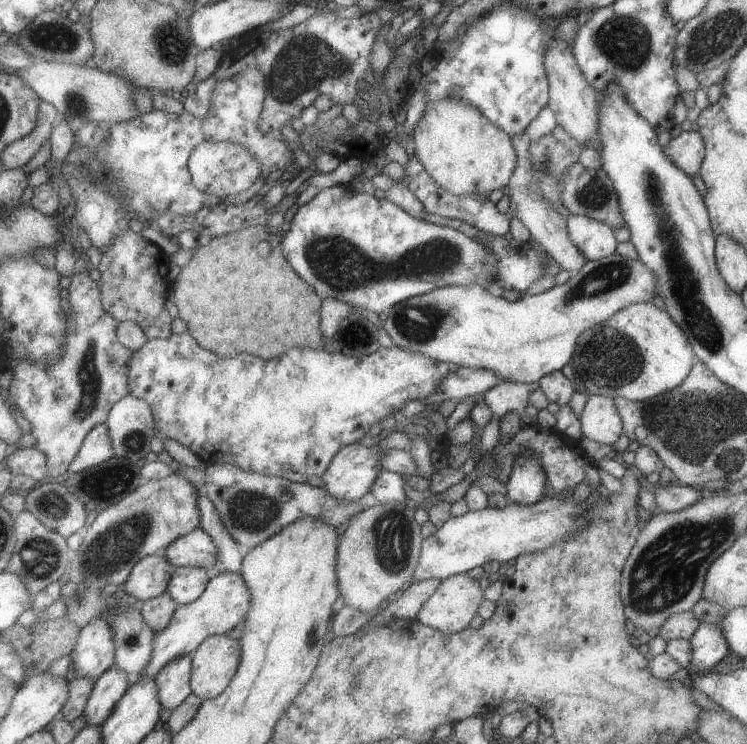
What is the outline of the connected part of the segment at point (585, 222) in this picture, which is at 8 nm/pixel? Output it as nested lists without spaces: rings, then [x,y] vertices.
[[[570,214],[565,217],[572,244],[589,260],[601,259],[617,252],[613,229],[599,220]]]

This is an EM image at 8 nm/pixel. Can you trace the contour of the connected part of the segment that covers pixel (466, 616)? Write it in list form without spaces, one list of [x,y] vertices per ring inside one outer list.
[[[468,574],[450,576],[442,581],[428,602],[420,607],[415,620],[446,634],[455,633],[469,626],[472,618],[478,615],[478,608],[484,599],[483,590],[477,580],[470,578]]]

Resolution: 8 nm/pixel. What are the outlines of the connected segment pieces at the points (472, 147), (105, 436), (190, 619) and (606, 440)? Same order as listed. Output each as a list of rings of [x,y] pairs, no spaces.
[[[450,96],[436,102],[427,102],[423,115],[412,131],[412,137],[415,144],[414,154],[420,159],[428,174],[454,196],[490,194],[498,188],[506,189],[518,162],[516,149],[506,132],[494,126],[478,108]]]
[[[108,423],[97,426],[86,438],[84,446],[74,464],[70,467],[72,472],[82,472],[86,468],[92,468],[96,464],[102,464],[116,457],[114,442],[110,436]]]
[[[225,571],[215,573],[206,594],[196,602],[180,605],[170,628],[158,633],[154,658],[142,675],[157,678],[170,662],[186,654],[195,654],[202,643],[211,636],[224,635],[226,632],[242,627],[254,606],[253,598],[253,591],[250,590],[243,573]]]
[[[604,395],[587,396],[580,422],[583,436],[602,444],[613,445],[624,432],[614,399]]]

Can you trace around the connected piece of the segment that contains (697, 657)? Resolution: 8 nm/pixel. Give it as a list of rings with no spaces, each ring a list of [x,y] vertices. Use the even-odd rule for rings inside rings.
[[[702,623],[691,638],[692,664],[687,673],[699,673],[716,666],[731,652],[720,624]]]

